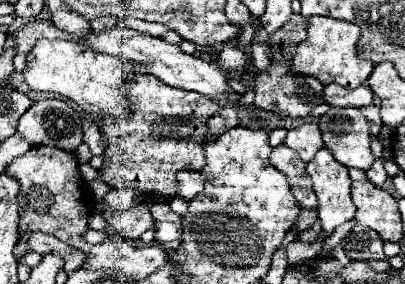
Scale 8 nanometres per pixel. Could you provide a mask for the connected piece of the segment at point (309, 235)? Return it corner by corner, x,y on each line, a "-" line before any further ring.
314,221
314,223
312,223
308,229
304,229
304,231
298,235
298,239
300,239
302,243
314,243
314,241
318,239
320,231
322,231
320,223
318,223
318,221

